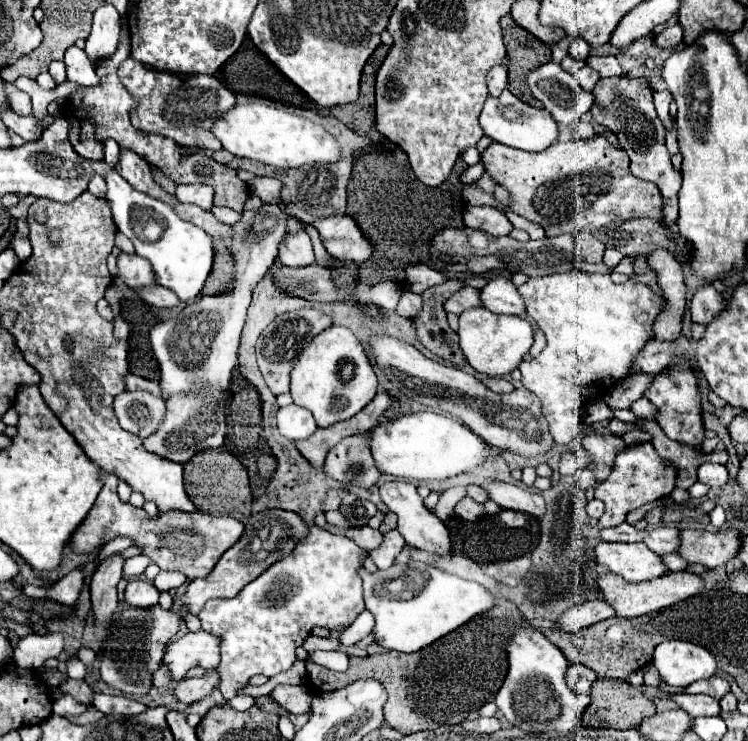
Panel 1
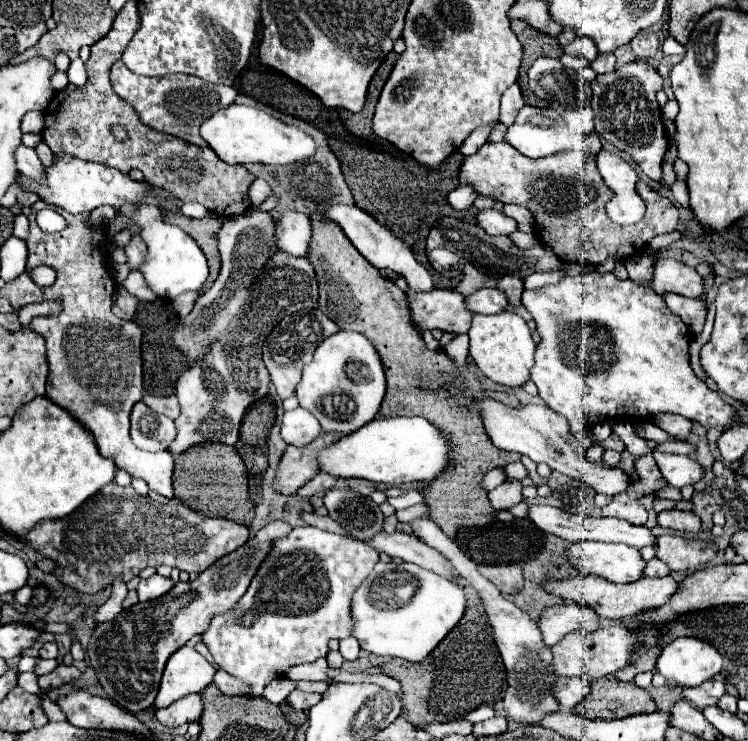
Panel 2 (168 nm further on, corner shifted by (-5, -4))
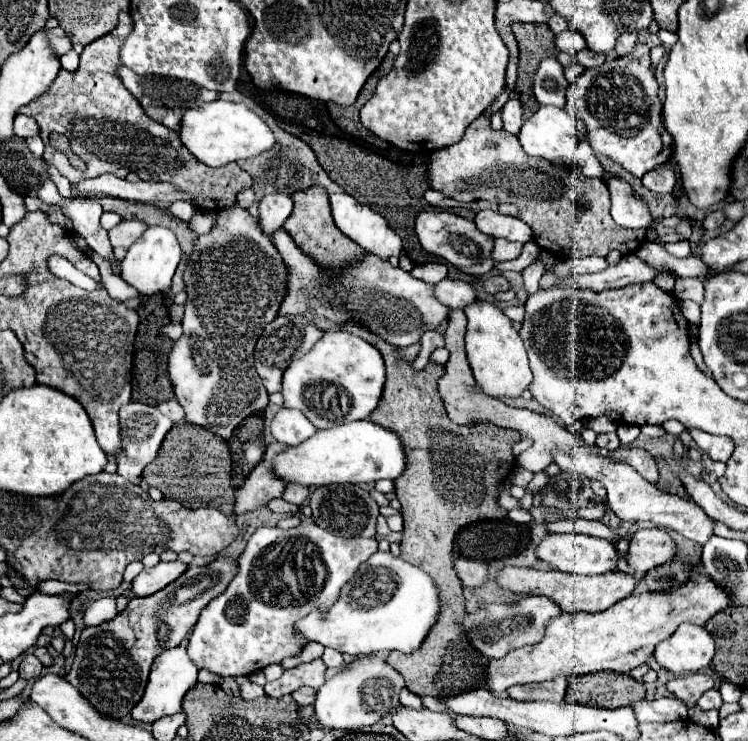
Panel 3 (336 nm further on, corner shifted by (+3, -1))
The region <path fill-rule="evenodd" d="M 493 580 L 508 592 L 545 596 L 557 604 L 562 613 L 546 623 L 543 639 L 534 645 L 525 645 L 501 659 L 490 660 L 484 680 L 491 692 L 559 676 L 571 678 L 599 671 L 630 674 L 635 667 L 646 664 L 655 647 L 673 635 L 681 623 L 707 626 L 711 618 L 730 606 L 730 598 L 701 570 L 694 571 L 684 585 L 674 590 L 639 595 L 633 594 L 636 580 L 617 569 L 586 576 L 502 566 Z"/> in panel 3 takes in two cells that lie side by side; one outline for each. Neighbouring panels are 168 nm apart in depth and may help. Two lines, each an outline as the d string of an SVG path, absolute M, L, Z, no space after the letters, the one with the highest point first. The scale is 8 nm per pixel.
M502 566L497 571L494 583L508 592L527 595L540 595L551 599L564 613L606 611L611 605L633 594L636 580L628 573L608 571L602 575L576 575L561 571L538 571L534 568Z
M696 570L684 585L674 590L632 594L601 612L562 612L546 623L543 639L535 642L534 645L525 645L511 650L501 659L490 660L484 678L486 688L491 692L500 692L511 688L512 685L536 684L559 676L571 678L599 671L630 674L635 667L646 664L649 656L654 654L655 647L673 635L681 623L690 622L694 625L707 626L711 618L723 612L728 606L730 606L730 598L724 591L715 585L706 573Z

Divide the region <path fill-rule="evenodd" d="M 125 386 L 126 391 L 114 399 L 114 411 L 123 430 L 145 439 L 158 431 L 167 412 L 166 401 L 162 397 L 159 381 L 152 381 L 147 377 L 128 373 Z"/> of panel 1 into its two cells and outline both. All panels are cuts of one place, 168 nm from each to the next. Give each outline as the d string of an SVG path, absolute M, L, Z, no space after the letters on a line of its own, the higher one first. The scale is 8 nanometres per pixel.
M128 373L125 379L126 391L143 390L150 394L162 397L159 381L152 381L147 377Z
M143 390L125 391L114 399L120 426L141 439L158 431L165 419L166 401Z

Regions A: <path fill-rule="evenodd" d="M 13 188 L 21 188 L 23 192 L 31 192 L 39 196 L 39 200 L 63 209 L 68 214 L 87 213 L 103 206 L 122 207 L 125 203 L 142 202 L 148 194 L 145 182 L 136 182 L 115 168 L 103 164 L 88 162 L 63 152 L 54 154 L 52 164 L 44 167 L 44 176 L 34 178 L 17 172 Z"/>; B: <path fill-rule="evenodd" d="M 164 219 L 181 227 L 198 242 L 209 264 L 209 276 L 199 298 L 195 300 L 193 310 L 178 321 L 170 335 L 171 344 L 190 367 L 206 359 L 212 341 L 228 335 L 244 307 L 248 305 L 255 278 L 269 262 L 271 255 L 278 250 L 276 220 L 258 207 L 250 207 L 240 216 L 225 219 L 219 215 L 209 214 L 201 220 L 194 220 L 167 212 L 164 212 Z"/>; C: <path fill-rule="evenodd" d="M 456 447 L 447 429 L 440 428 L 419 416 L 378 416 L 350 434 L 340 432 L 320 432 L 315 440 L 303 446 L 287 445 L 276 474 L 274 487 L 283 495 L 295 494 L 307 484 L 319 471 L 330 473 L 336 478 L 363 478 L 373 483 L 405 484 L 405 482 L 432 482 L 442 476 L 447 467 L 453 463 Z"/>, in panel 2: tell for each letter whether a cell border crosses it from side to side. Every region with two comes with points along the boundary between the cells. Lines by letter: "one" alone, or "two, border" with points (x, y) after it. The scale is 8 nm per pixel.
A: one
B: two, border (222, 219), (217, 235), (217, 247), (221, 262), (220, 269), (210, 287), (201, 292)
C: two, border (348, 435), (338, 439), (319, 454), (318, 466), (320, 470)

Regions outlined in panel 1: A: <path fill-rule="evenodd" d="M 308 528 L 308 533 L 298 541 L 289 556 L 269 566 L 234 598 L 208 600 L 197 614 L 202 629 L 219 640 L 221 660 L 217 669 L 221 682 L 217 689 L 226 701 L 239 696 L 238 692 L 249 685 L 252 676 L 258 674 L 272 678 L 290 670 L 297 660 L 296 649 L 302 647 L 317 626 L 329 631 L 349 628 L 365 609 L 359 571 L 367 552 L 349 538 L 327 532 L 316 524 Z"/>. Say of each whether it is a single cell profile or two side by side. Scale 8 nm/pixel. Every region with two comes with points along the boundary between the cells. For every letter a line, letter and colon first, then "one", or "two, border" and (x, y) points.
A: one

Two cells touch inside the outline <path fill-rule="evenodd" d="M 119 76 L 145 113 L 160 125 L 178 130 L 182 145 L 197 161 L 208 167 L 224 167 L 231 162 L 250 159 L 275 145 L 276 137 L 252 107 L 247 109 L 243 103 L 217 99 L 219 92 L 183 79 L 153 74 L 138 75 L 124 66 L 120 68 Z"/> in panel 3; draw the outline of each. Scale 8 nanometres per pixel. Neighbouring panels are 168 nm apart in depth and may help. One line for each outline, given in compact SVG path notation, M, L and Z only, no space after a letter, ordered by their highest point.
M124 66L120 68L119 76L121 80L123 80L123 85L125 85L127 90L139 101L145 113L160 125L165 125L165 127L169 127L171 130L178 130L181 117L183 117L183 113L185 113L187 109L215 101L218 95L220 95L219 92L205 89L200 87L200 85L191 83L191 81L153 74L138 75L134 73L132 69Z
M223 99L187 109L181 117L178 132L182 145L187 147L189 153L200 163L214 168L255 157L271 149L276 142L271 129L252 107L247 109L243 103L229 103Z

